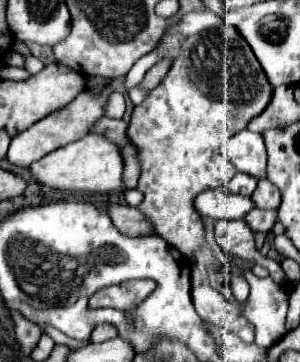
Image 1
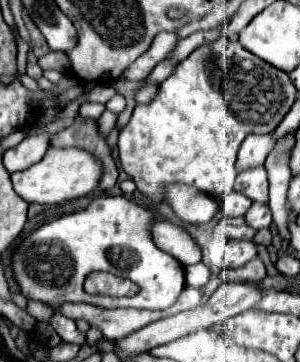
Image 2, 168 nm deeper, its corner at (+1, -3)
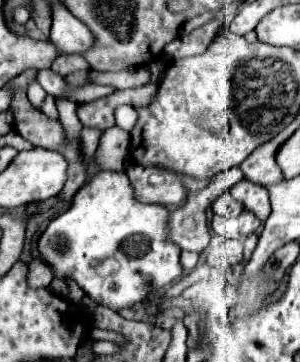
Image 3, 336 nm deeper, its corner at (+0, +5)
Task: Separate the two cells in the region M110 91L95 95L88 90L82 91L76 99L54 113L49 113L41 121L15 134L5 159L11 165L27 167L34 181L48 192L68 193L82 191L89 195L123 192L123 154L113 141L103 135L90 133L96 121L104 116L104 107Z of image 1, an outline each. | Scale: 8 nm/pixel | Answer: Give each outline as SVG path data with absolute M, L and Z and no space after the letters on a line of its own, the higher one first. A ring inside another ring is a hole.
M88 90L82 91L76 99L69 102L62 109L49 113L41 121L37 121L37 123L28 127L22 133L15 134L15 137L11 138L5 159L11 165L28 168L31 163L42 159L48 153L52 153L52 151L60 149L60 147L84 137L84 135L89 133L90 128L95 126L96 121L99 121L104 116L104 107L109 96L110 91L102 91L99 95L88 92Z
M88 133L73 143L68 143L60 149L48 153L42 159L31 163L28 171L34 181L48 192L48 189L56 189L52 192L68 193L70 191L82 191L89 195L110 194L123 192L123 154L121 149L113 141L108 141L103 135Z

